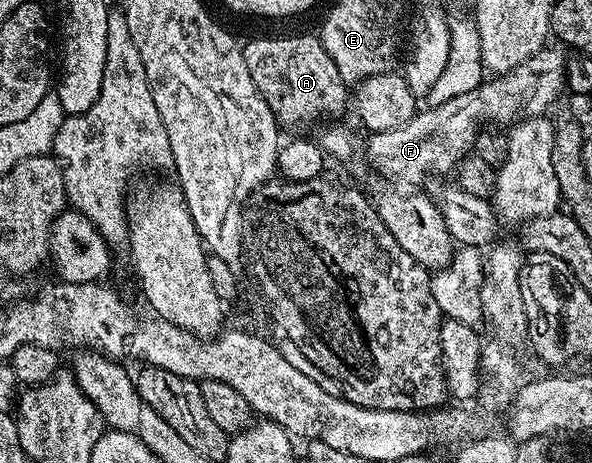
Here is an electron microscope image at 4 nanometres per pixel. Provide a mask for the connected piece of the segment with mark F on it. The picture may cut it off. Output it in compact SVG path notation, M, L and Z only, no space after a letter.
M558 45L542 48L528 60L512 70L497 74L492 78L483 80L476 89L452 97L444 101L442 105L426 107L419 110L414 117L400 128L387 130L386 132L372 133L364 143L364 155L370 158L371 165L388 177L399 177L408 185L416 185L430 171L450 172L462 162L473 150L473 143L479 133L482 121L488 119L508 119L512 115L525 118L540 117L546 113L546 109L557 99L558 93L565 90L567 52Z

